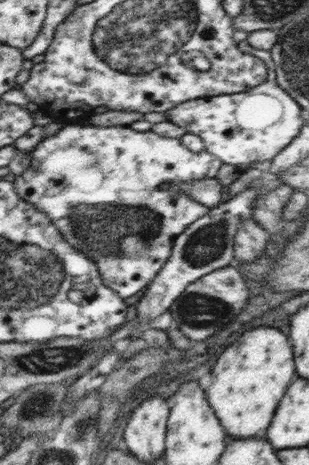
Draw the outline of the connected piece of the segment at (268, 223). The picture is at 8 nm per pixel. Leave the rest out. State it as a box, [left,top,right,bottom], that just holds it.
[251,185,291,234]

